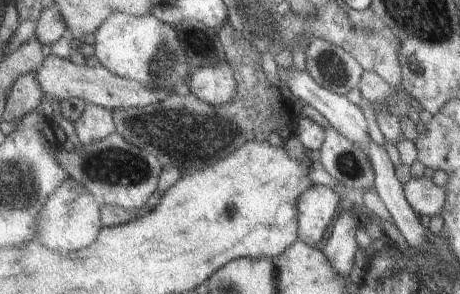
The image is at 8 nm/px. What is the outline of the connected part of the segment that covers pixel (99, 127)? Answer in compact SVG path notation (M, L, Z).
M89 103L81 118L74 123L84 145L102 140L115 132L113 112L102 105Z

